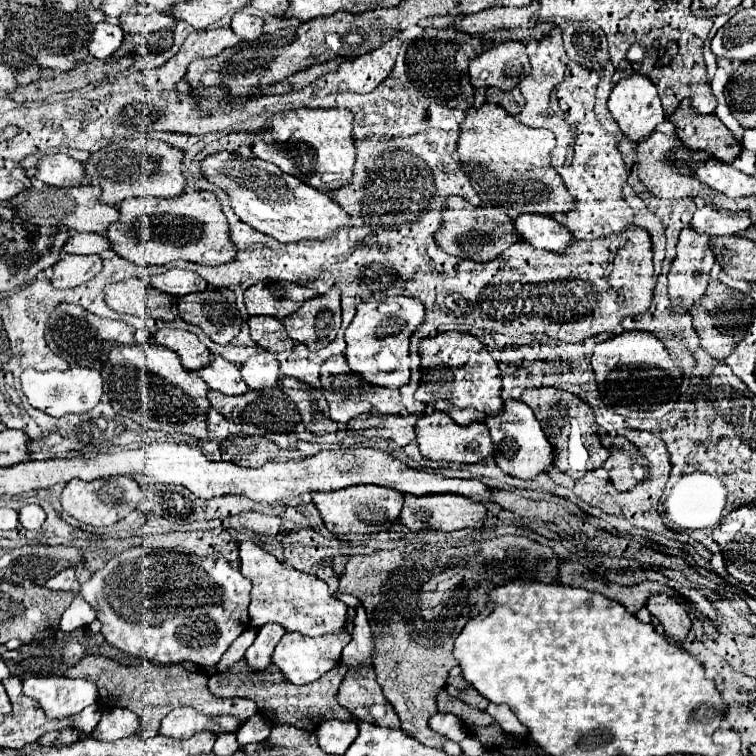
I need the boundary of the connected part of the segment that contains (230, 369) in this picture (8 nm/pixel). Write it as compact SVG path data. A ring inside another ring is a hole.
M213 358L205 368L199 370L199 376L207 382L207 386L211 390L235 396L235 394L243 394L249 388L245 386L241 372L235 364L227 362L225 358Z

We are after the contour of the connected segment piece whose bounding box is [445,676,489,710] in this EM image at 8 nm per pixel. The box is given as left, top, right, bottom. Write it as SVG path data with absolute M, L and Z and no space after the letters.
M459 676L459 678L449 678L445 690L447 690L453 698L459 698L459 700L463 700L465 704L475 706L475 708L479 708L479 710L485 710L487 704L489 704L489 702L487 702L465 678L461 678L461 676Z

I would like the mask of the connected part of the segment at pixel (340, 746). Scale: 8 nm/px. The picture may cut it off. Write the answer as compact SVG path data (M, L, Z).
M327 720L317 728L318 744L333 755L344 755L351 742L357 738L357 722L339 722L339 720Z

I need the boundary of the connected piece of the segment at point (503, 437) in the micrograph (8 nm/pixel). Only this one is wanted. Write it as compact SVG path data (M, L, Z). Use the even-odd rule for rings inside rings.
M505 402L505 410L493 418L487 418L485 424L493 440L493 458L505 474L521 480L533 480L537 474L555 466L555 448L547 440L533 410L527 404Z

